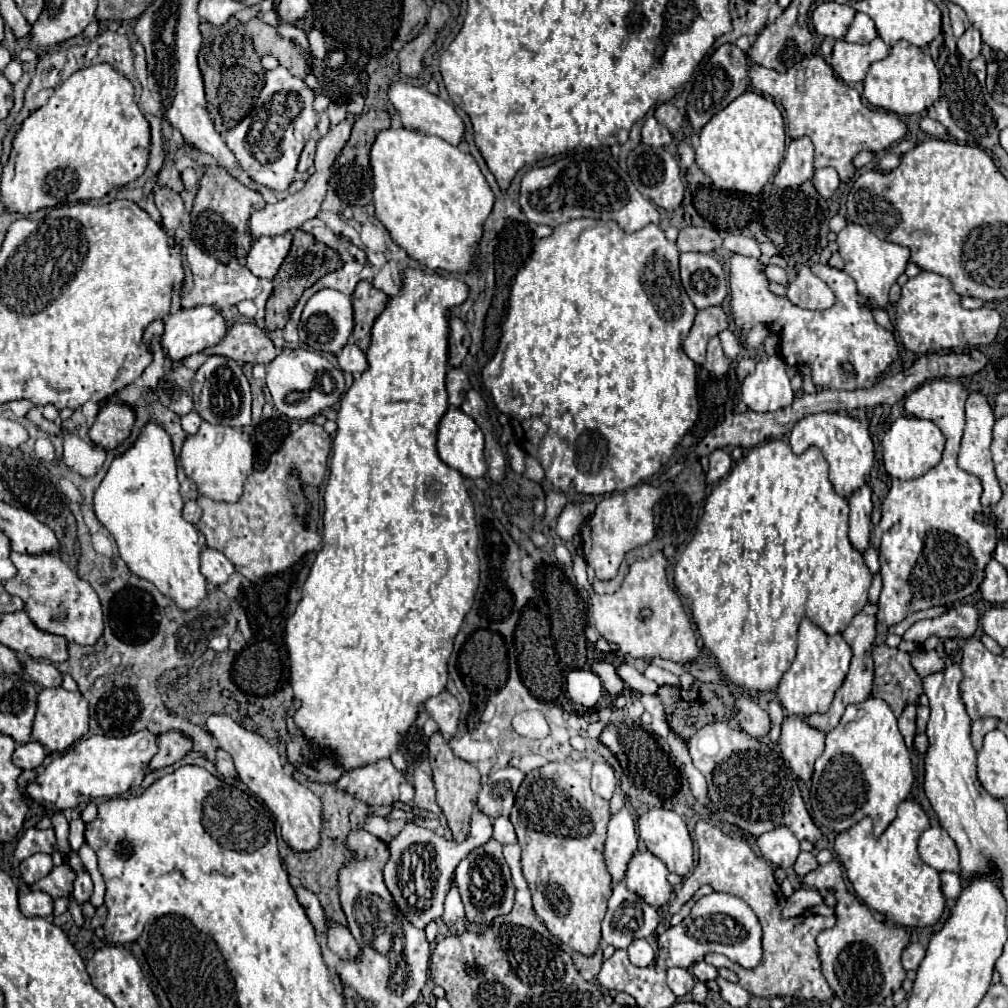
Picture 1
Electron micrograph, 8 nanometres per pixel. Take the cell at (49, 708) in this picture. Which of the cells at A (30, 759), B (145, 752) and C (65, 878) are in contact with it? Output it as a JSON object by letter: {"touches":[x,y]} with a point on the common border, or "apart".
{"A":{"touches":[41,744]},"B":{"touches":[69,747]},"C":"apart"}

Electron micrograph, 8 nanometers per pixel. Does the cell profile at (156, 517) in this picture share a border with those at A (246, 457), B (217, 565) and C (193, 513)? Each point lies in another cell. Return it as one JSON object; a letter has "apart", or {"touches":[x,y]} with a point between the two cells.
{"A":{"touches":[177,464]},"B":{"touches":[199,568]},"C":{"touches":[183,517]}}

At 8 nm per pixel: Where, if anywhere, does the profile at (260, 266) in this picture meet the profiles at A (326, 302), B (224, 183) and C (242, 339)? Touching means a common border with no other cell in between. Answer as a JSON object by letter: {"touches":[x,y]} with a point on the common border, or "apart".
{"A":"apart","B":{"touches":[250,248]},"C":"apart"}

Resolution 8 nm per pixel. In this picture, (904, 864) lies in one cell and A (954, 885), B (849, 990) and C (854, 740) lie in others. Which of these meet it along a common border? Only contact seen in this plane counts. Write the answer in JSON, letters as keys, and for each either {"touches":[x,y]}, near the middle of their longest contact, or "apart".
{"A":{"touches":[940,887]},"B":{"touches":[862,901]},"C":{"touches":[872,822]}}

